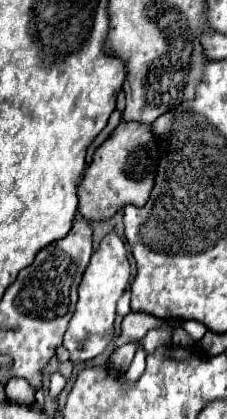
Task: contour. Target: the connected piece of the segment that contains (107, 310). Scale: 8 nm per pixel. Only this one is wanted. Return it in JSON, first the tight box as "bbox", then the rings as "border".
{"bbox":[64,232,130,362],"border":[[[110,232],[102,238],[98,250],[92,254],[84,278],[78,288],[78,302],[74,316],[68,324],[64,336],[64,348],[70,352],[72,362],[86,362],[102,354],[108,342],[114,336],[114,316],[116,316],[116,300],[126,290],[130,278],[130,264],[126,258],[126,248],[116,232]]]}

